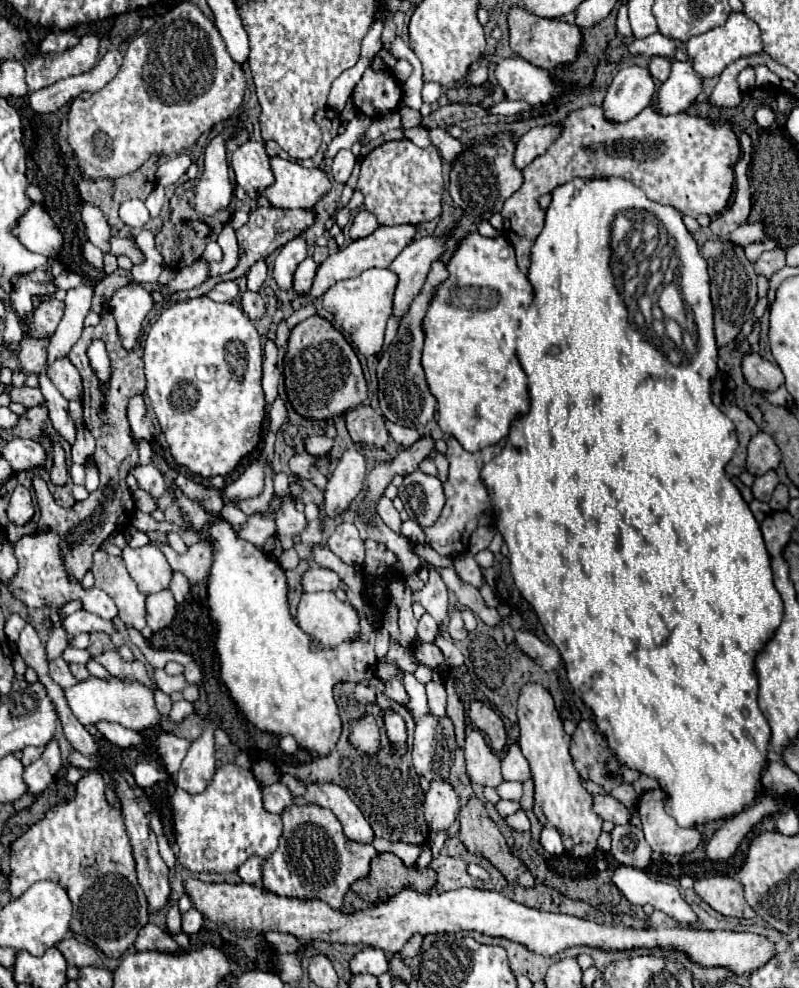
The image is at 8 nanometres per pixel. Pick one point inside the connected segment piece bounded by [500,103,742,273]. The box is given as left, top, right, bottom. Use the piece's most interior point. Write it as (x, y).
(684, 160)

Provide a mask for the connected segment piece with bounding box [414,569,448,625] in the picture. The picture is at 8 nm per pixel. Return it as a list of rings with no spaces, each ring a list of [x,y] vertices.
[[[428,569],[428,575],[428,583],[418,593],[414,593],[414,601],[420,603],[440,625],[448,613],[448,589],[438,571]]]

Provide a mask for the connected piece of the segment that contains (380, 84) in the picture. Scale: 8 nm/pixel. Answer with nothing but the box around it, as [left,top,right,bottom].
[352,63,402,119]

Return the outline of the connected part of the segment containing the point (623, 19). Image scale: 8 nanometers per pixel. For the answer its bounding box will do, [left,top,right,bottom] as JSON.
[616,1,632,37]

